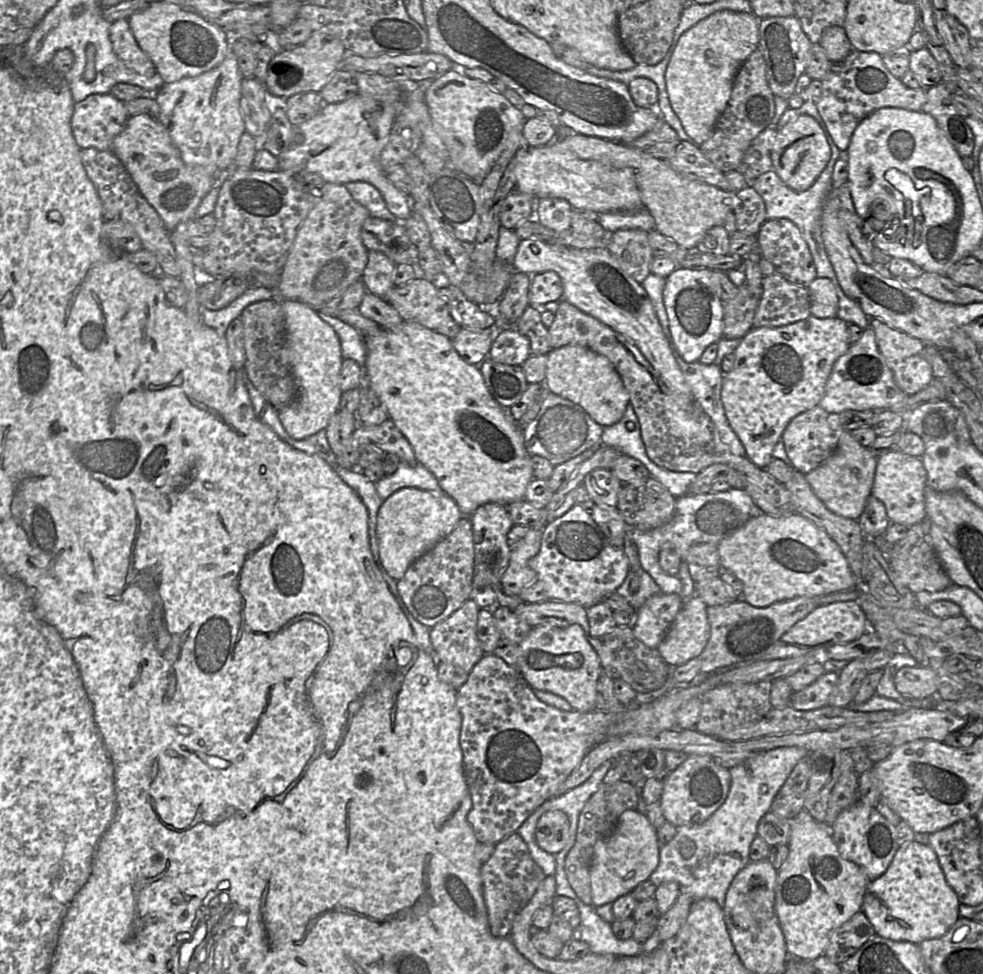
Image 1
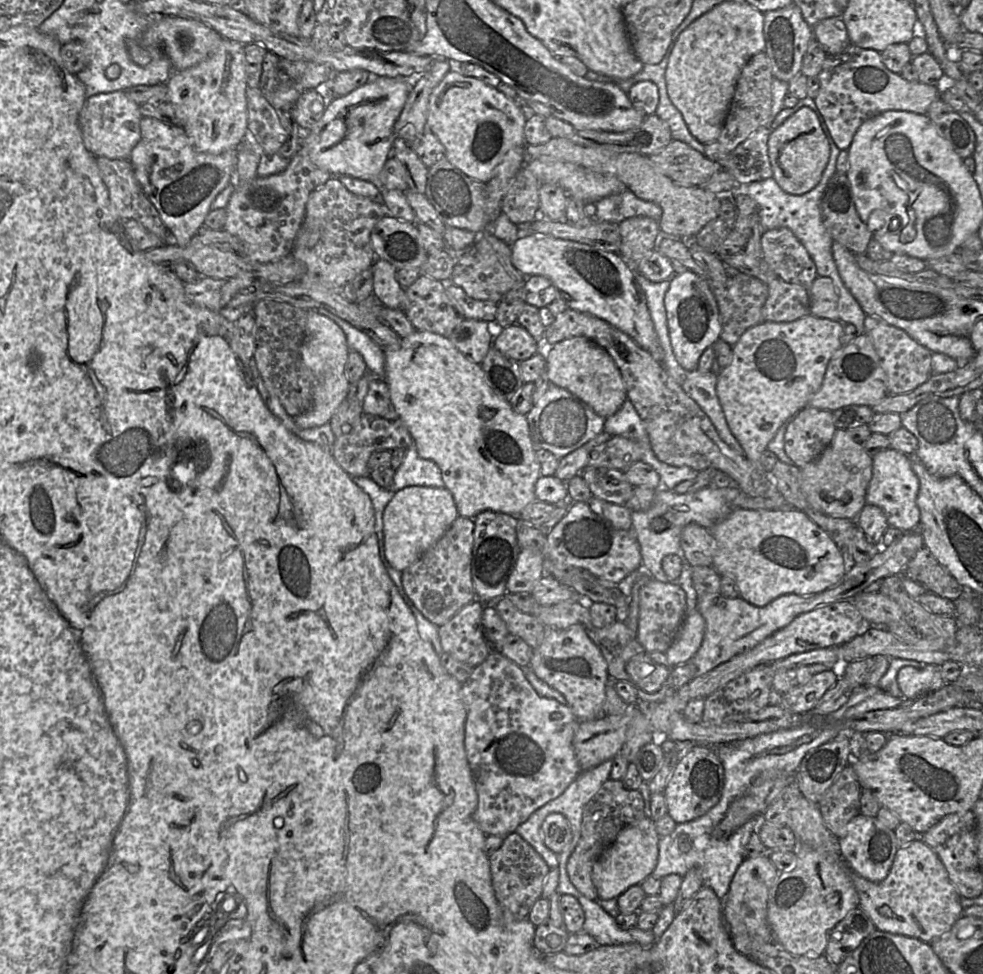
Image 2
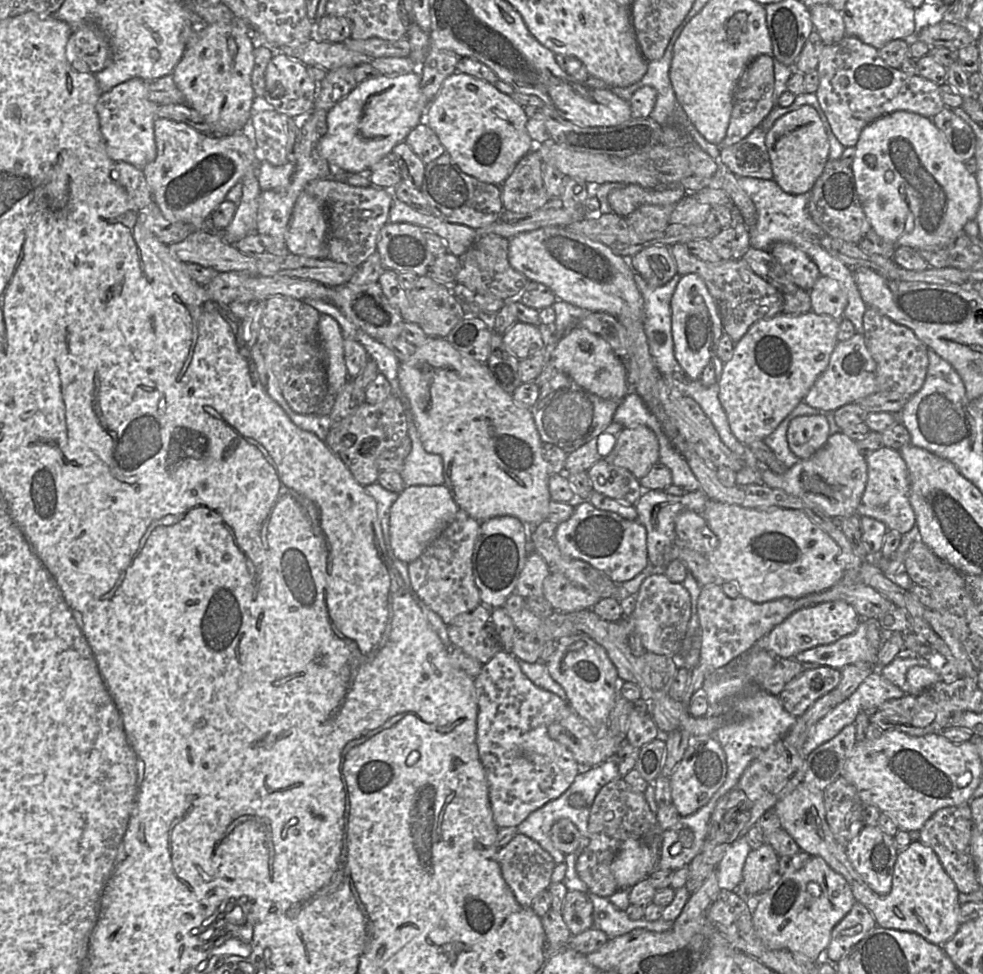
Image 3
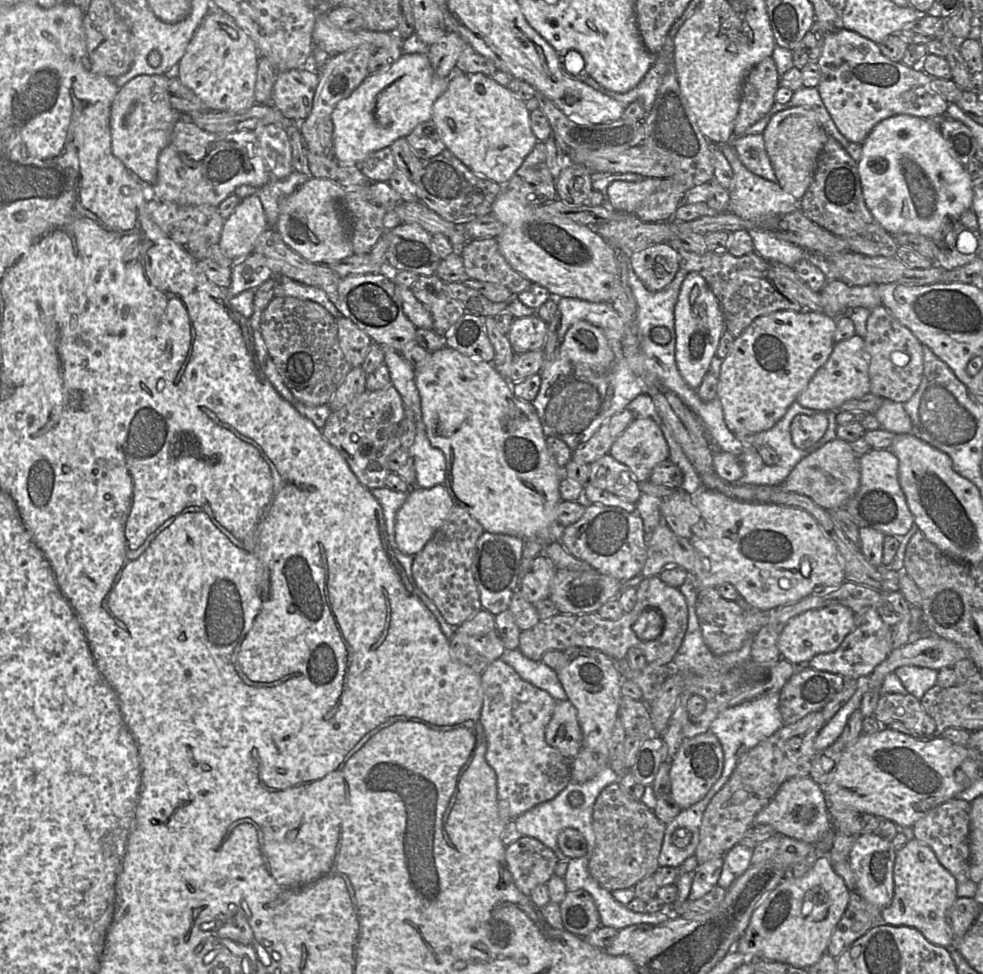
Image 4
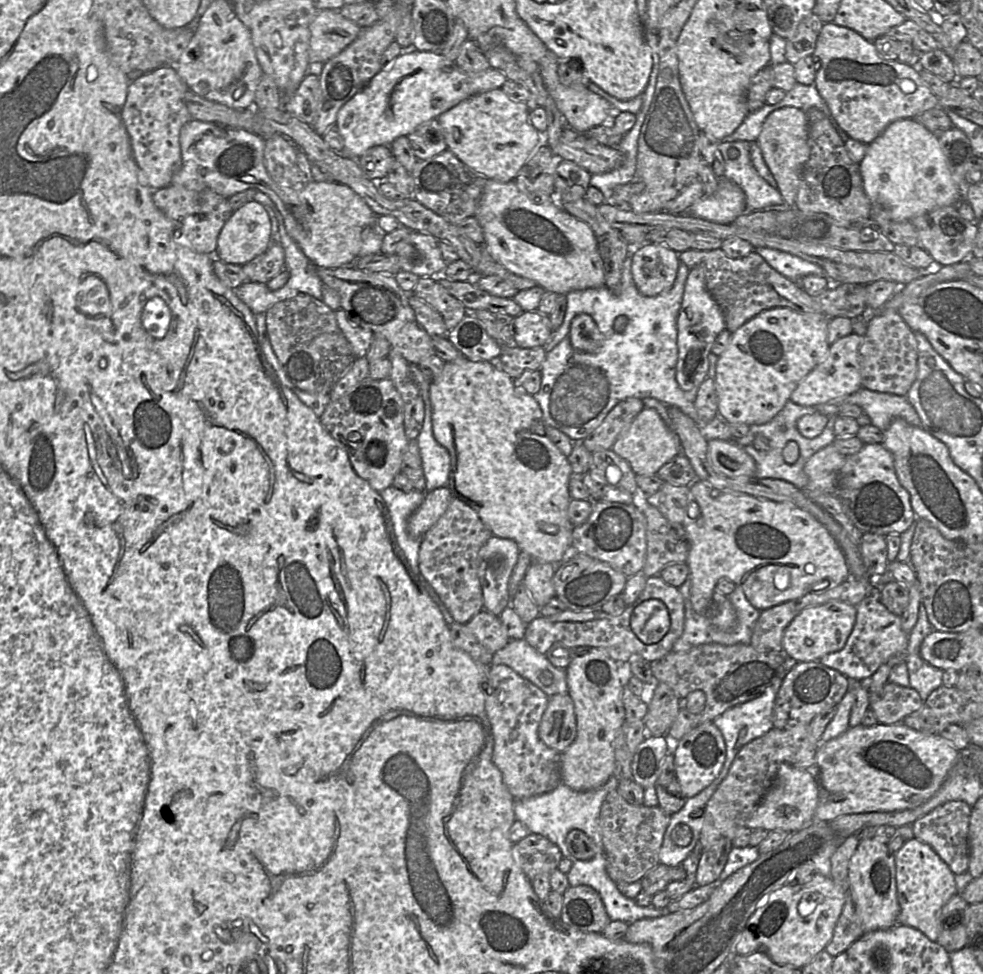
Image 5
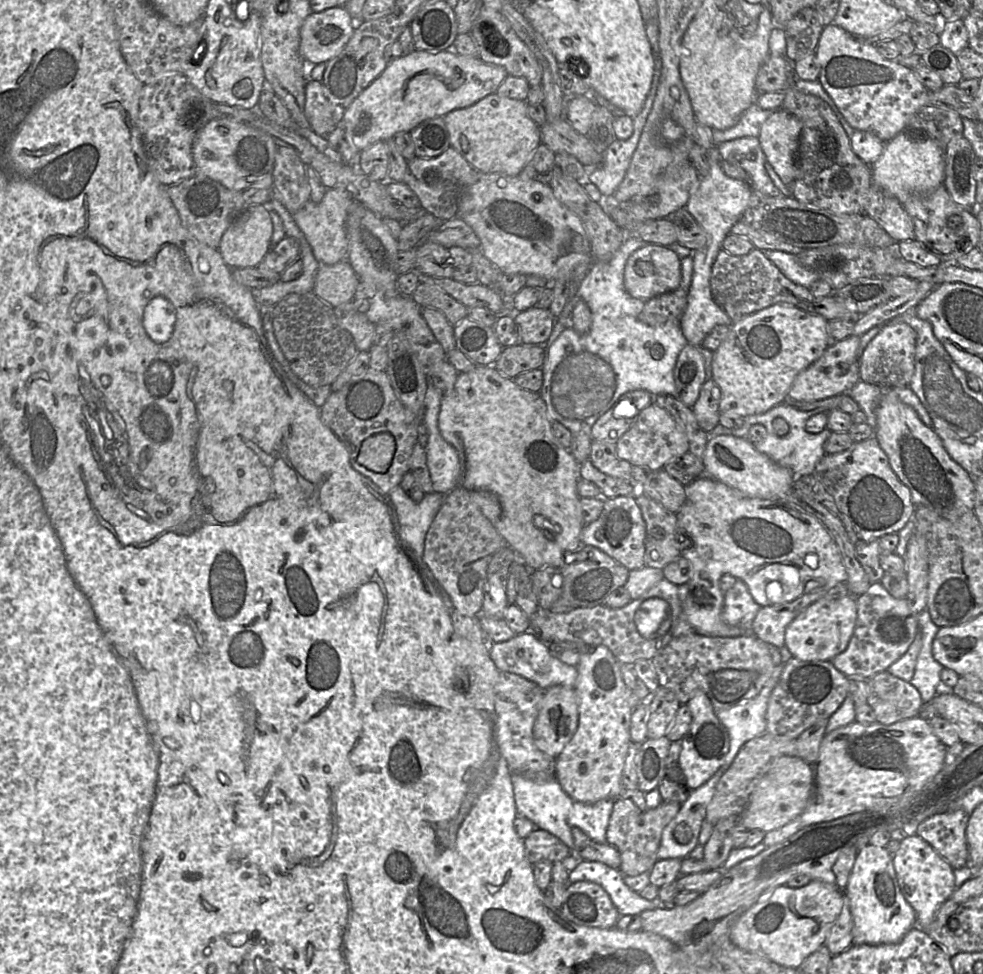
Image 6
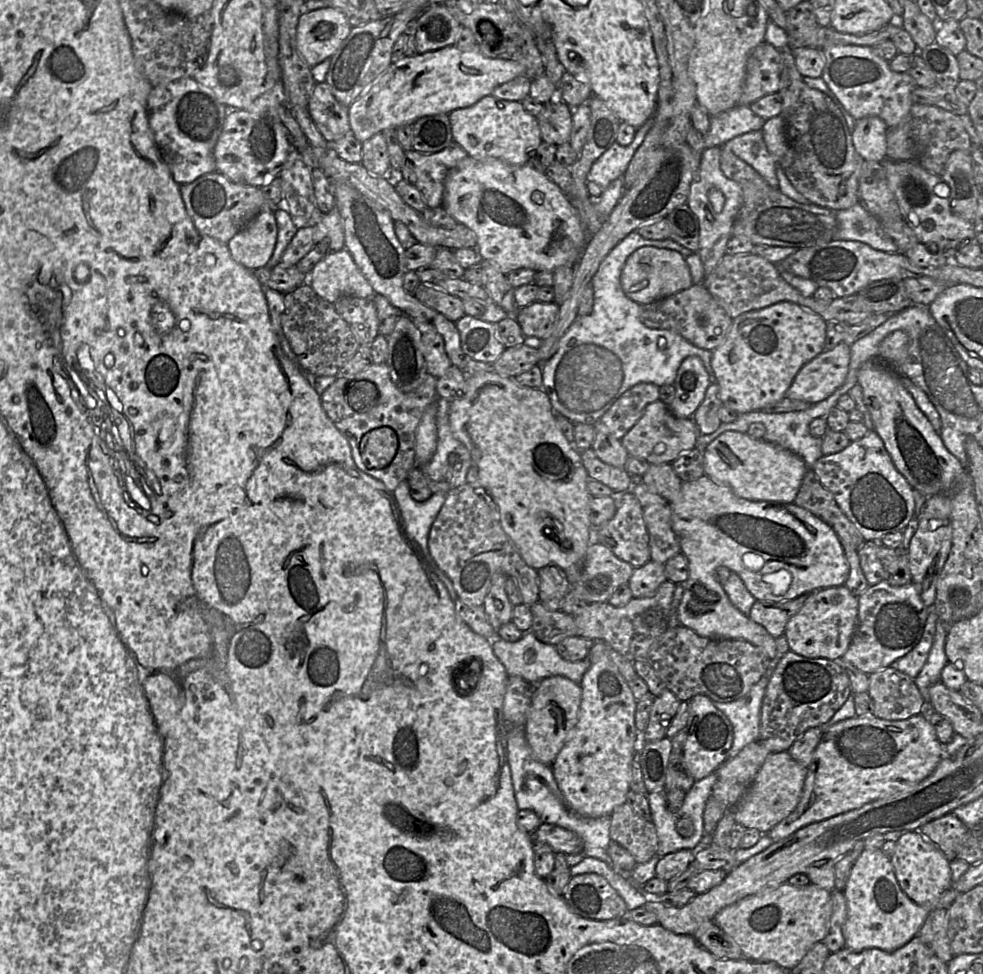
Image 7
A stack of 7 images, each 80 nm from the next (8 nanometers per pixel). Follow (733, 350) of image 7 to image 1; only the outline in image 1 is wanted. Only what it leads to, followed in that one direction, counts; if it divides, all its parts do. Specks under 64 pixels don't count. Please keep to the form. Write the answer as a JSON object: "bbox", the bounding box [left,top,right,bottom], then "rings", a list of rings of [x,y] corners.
{"bbox":[721,315,849,469],"rings":[[[810,315],[806,319],[799,320],[797,322],[787,324],[779,327],[758,327],[752,328],[740,341],[740,344],[734,351],[735,362],[733,369],[723,374],[723,383],[721,390],[721,399],[724,406],[724,411],[726,418],[738,436],[739,440],[744,446],[746,451],[746,456],[754,463],[757,467],[764,469],[770,461],[773,459],[773,450],[775,445],[781,439],[781,436],[787,427],[788,423],[797,415],[808,411],[816,406],[818,406],[824,392],[831,374],[832,368],[836,360],[843,355],[849,348],[849,338],[848,338],[848,323],[839,317],[828,317],[828,318],[818,318]]]}

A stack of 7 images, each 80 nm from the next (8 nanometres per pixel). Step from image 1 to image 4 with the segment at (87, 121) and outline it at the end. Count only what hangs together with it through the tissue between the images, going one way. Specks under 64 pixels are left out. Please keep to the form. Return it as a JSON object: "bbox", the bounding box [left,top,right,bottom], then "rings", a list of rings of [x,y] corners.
{"bbox":[110,75,181,185],"rings":[[[169,75],[134,77],[119,88],[110,106],[111,151],[143,185],[153,185],[156,182],[158,158],[169,145],[173,128],[181,116],[169,101]]]}

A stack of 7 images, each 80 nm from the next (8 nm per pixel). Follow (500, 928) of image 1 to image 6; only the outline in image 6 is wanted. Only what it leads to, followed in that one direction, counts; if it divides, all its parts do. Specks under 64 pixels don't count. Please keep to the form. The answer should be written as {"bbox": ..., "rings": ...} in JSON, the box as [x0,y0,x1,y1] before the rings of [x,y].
{"bbox":[524,828,572,864],"rings":[[[538,828],[524,839],[524,846],[532,864],[543,859],[550,862],[562,861],[572,852],[559,838]]]}

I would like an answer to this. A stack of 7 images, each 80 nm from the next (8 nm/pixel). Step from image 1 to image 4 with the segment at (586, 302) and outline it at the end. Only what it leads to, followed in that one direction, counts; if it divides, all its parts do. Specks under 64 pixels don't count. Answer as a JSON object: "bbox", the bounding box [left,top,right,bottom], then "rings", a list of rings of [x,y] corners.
{"bbox":[491,190,618,302],"rings":[[[505,190],[493,203],[491,213],[503,225],[496,239],[509,265],[532,283],[546,288],[555,298],[613,302],[613,287],[618,276],[614,249],[594,228],[538,211],[537,207],[522,204]]]}

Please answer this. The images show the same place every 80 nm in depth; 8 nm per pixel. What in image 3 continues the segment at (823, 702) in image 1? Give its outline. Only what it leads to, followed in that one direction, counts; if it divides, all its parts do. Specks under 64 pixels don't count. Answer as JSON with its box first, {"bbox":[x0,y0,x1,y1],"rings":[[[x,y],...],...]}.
{"bbox":[779,666,840,719],"rings":[[[828,666],[804,670],[788,682],[779,694],[781,705],[797,719],[819,698],[836,689],[840,675],[840,670]]]}

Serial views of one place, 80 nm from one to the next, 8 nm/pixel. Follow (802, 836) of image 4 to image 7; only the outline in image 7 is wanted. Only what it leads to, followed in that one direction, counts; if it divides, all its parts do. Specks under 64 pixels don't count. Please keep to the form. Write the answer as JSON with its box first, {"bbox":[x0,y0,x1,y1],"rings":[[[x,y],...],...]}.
{"bbox":[733,752,807,834],"rings":[[[788,752],[770,753],[749,789],[733,808],[736,823],[745,828],[758,830],[763,834],[768,833],[796,808],[802,794],[806,774],[807,767],[795,761]]]}

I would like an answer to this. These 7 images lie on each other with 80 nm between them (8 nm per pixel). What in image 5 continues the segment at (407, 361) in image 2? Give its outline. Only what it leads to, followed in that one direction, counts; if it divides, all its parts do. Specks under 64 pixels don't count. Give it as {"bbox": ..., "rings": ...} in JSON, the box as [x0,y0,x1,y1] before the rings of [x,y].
{"bbox":[429,356,575,564],"rings":[[[465,356],[445,363],[441,374],[430,383],[429,396],[433,435],[437,442],[448,450],[451,458],[448,487],[453,496],[470,506],[493,535],[515,541],[520,552],[529,554],[533,562],[560,564],[571,551],[572,532],[575,527],[568,517],[568,506],[571,501],[568,484],[573,472],[568,457],[549,439],[543,413],[535,397],[519,389],[514,379],[501,370],[497,362],[470,360]]]}

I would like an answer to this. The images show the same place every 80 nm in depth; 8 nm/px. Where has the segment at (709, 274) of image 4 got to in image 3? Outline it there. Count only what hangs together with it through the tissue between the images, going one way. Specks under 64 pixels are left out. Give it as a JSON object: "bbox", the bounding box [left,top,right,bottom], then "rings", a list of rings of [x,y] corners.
{"bbox":[669,243,783,344],"rings":[[[675,243],[669,248],[675,259],[678,274],[683,276],[695,273],[705,281],[710,294],[718,306],[723,331],[730,336],[734,344],[758,320],[769,319],[781,313],[783,294],[756,275],[749,264],[742,258],[706,262],[690,253],[685,244]]]}

